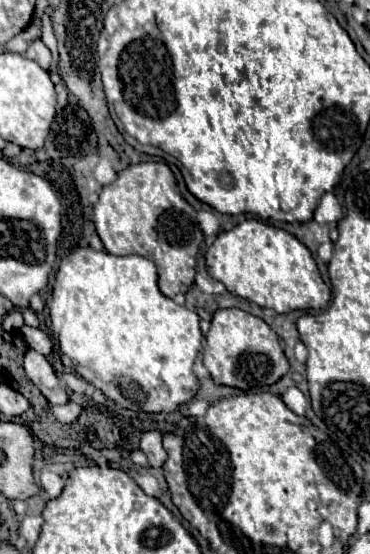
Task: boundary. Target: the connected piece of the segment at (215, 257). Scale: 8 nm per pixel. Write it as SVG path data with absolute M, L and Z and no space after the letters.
M249 219L231 231L219 233L205 261L209 275L219 279L229 293L253 301L259 307L275 309L277 313L301 309L319 311L325 309L331 299L331 291L323 283L309 249L287 231L269 227L257 219Z

